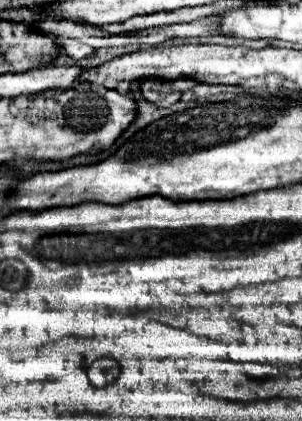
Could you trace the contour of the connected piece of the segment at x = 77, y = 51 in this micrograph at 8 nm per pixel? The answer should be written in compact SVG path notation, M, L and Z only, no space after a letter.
M69 41L67 45L63 45L63 49L65 49L65 53L67 53L69 57L73 57L73 59L83 59L83 57L87 57L87 55L93 53L93 47L83 45L83 43L79 43L79 41Z

